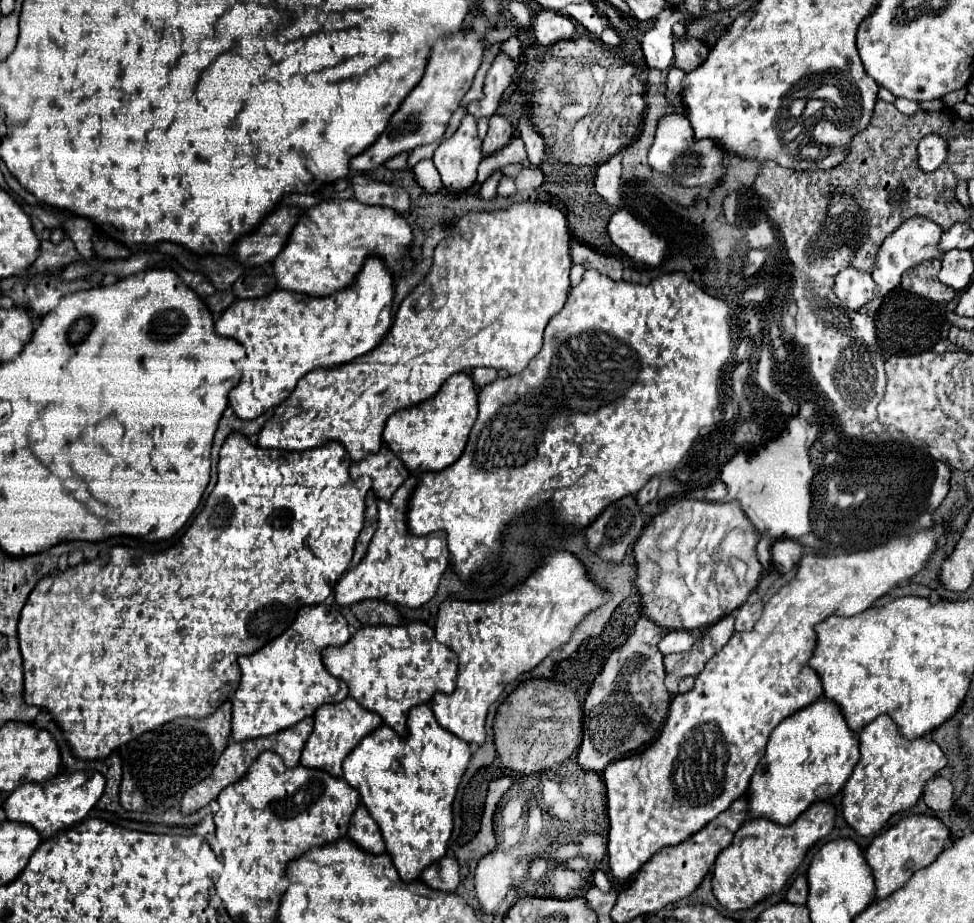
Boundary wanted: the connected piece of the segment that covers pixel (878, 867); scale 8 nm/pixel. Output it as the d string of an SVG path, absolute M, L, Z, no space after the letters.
M907 815L891 829L883 831L865 851L865 859L873 869L877 883L877 899L885 899L893 891L901 889L915 871L931 865L937 855L945 849L951 831L943 825L941 819L929 815Z

